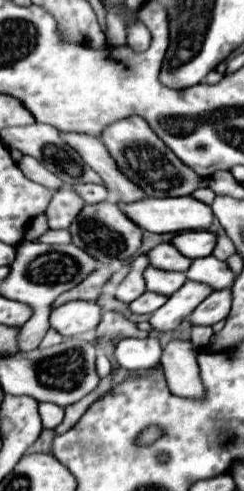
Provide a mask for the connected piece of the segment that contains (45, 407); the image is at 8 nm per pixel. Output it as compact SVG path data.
M40 403L38 411L40 411L40 417L42 417L44 429L54 429L64 419L64 409L60 405L56 405L56 403Z

